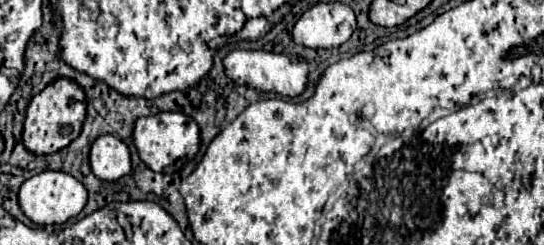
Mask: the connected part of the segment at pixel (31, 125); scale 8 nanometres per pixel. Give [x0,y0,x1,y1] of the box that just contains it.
[23,77,87,155]

